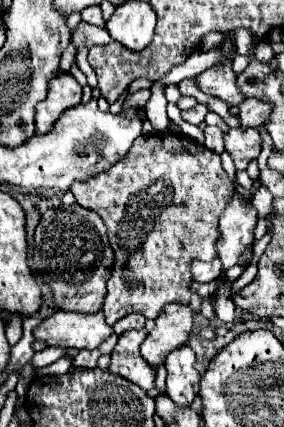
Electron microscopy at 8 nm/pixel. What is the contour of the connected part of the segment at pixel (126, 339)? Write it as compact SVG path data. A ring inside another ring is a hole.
M128 330L118 336L118 344L112 350L110 372L118 374L144 390L154 388L156 370L150 368L140 356L140 344L146 338L146 330Z

